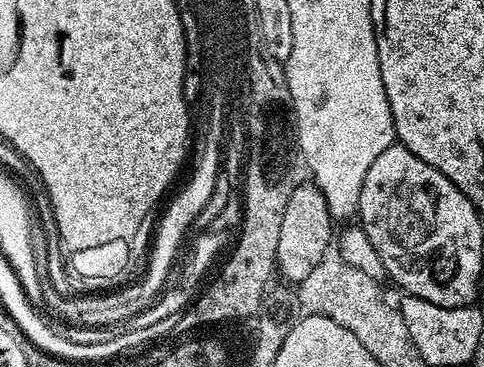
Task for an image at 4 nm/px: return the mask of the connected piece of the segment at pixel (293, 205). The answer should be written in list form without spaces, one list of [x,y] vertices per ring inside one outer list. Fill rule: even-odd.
[[[311,181],[297,182],[290,193],[290,201],[286,201],[286,213],[282,216],[282,233],[278,236],[278,253],[276,254],[276,271],[284,274],[289,284],[299,285],[318,261],[328,254],[334,243],[334,220],[326,205],[326,197]]]

